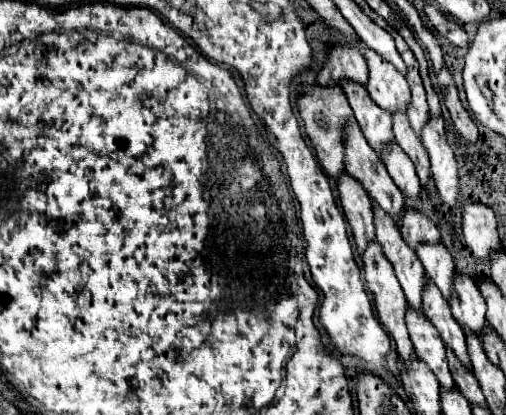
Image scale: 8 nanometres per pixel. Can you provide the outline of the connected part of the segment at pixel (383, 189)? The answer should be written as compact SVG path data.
M350 124L346 130L346 170L354 176L368 196L394 220L398 220L404 212L404 196L398 186L390 180L386 166L380 156L366 144L358 124Z

